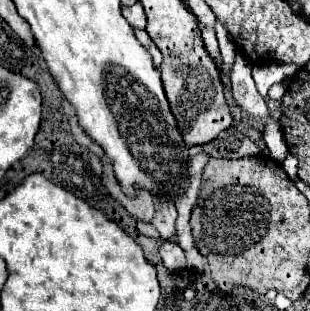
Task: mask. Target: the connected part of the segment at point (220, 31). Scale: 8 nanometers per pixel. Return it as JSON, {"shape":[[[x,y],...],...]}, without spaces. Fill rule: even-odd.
{"shape":[[[216,19],[216,25],[214,25],[214,31],[216,31],[216,39],[218,39],[218,45],[220,45],[220,53],[222,53],[222,61],[224,61],[224,69],[226,73],[230,75],[230,69],[232,69],[232,61],[234,61],[234,41],[230,37],[230,33],[226,31],[226,27]]]}

